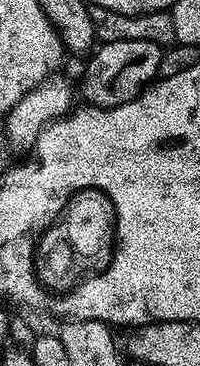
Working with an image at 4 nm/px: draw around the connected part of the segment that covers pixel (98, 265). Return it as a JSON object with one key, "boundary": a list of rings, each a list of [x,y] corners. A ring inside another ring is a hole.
{"boundary":[[[84,187],[70,195],[64,202],[64,207],[59,211],[58,217],[46,228],[44,234],[38,239],[37,250],[34,252],[34,271],[37,274],[38,283],[53,293],[64,293],[76,286],[77,279],[71,276],[71,271],[77,271],[81,263],[89,272],[104,271],[113,258],[113,249],[116,242],[117,214],[114,203],[101,190],[94,187]]]}

